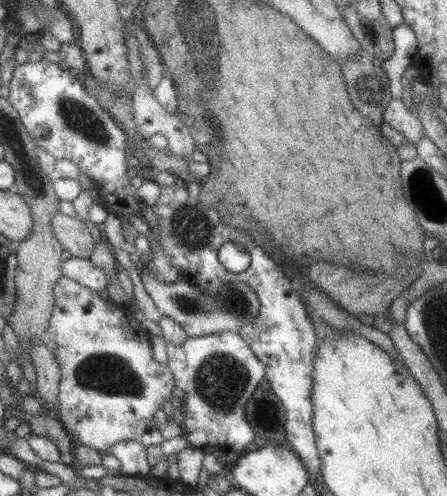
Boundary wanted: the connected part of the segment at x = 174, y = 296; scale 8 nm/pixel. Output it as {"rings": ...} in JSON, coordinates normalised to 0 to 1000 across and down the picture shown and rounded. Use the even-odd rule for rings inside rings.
{"rings":[[[347,550],[313,563],[356,629],[403,653],[421,679],[532,669],[541,655],[564,653],[579,635],[584,609],[573,587],[539,565],[499,569],[488,587],[470,587],[405,563],[374,571]]]}

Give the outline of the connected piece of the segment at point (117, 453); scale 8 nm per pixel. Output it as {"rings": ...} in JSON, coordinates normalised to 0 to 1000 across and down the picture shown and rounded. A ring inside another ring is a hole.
{"rings":[[[277,887],[253,895],[242,911],[271,933],[275,958],[329,960],[338,942],[324,903],[311,887]]]}

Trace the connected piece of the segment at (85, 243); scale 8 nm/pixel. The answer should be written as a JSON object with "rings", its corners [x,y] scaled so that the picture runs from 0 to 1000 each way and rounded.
{"rings":[[[130,425],[121,431],[114,454],[123,480],[136,488],[145,504],[159,510],[161,518],[201,520],[215,488],[206,482],[188,446]]]}

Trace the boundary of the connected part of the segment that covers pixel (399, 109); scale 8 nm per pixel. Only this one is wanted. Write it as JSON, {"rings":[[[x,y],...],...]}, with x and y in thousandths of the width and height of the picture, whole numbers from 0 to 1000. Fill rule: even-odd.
{"rings":[[[881,200],[870,206],[859,224],[857,242],[881,262],[897,266],[911,286],[933,294],[933,286],[951,274],[951,262],[942,242],[908,216],[897,200]]]}

